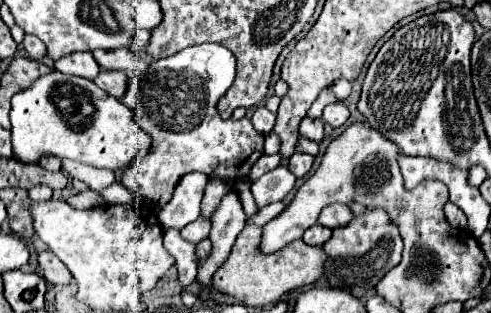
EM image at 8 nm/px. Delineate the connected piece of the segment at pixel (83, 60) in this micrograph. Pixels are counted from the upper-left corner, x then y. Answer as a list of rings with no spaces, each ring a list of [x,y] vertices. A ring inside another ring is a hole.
[[[75,52],[75,54],[69,54],[65,58],[59,58],[55,62],[55,70],[63,72],[63,74],[81,76],[81,78],[87,78],[87,80],[95,80],[95,76],[101,72],[93,54],[85,54],[85,52],[83,54]]]

